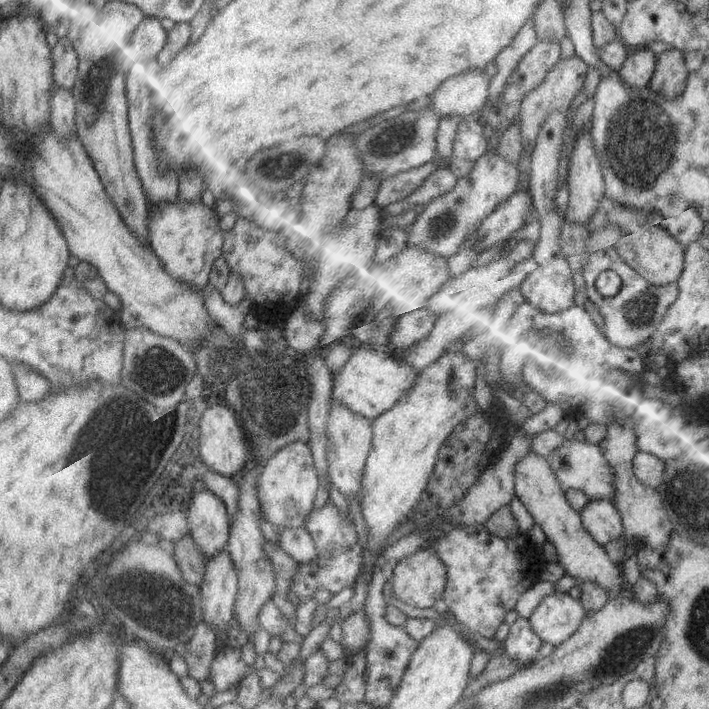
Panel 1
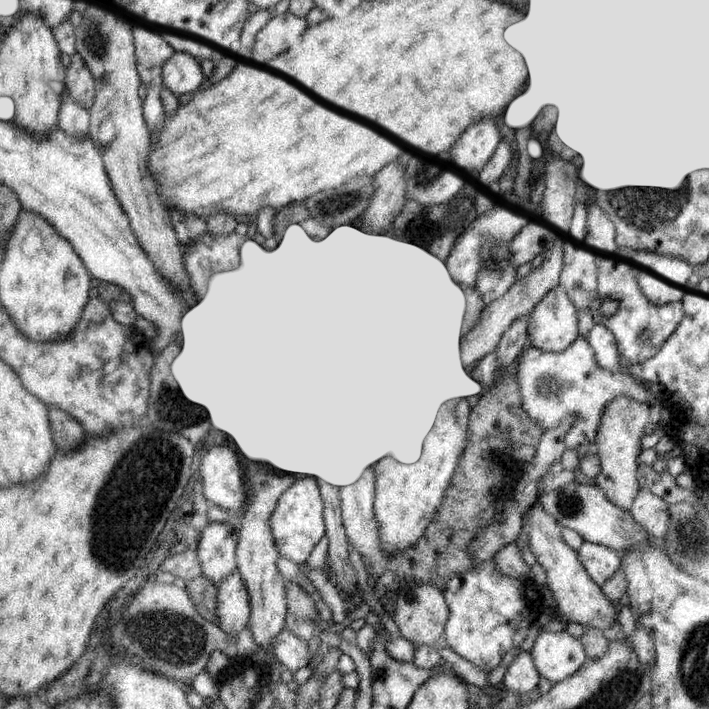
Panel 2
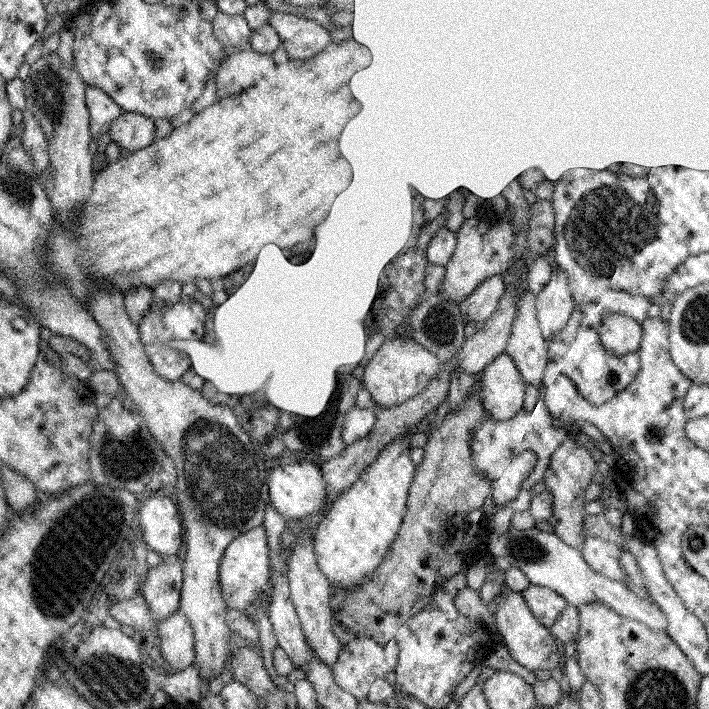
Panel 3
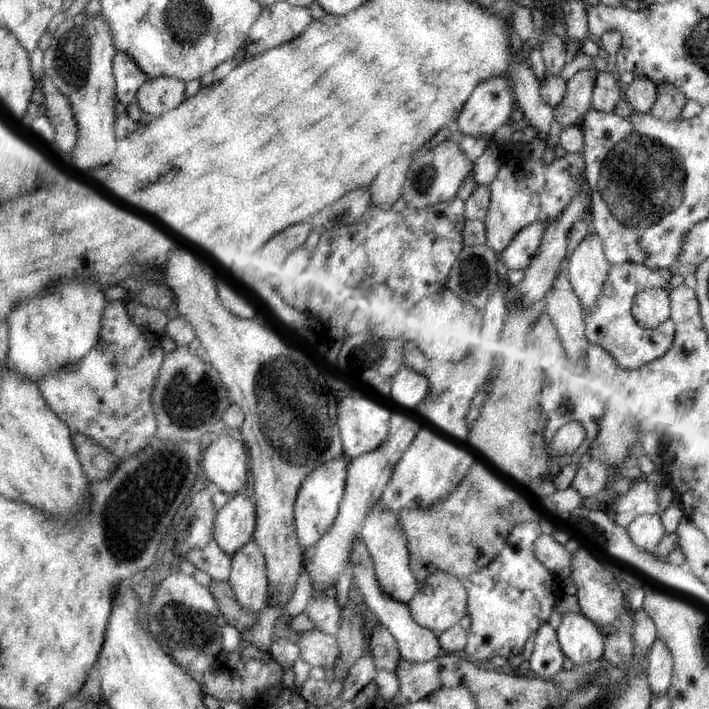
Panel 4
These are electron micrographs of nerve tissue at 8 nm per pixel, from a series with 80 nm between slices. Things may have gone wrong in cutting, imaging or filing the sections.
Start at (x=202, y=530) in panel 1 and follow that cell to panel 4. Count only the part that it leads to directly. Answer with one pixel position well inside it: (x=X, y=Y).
(x=235, y=526)

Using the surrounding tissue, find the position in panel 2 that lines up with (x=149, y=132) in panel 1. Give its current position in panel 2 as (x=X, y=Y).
(x=171, y=157)

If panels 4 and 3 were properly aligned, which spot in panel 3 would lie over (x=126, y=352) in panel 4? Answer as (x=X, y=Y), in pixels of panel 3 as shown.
(x=61, y=403)

